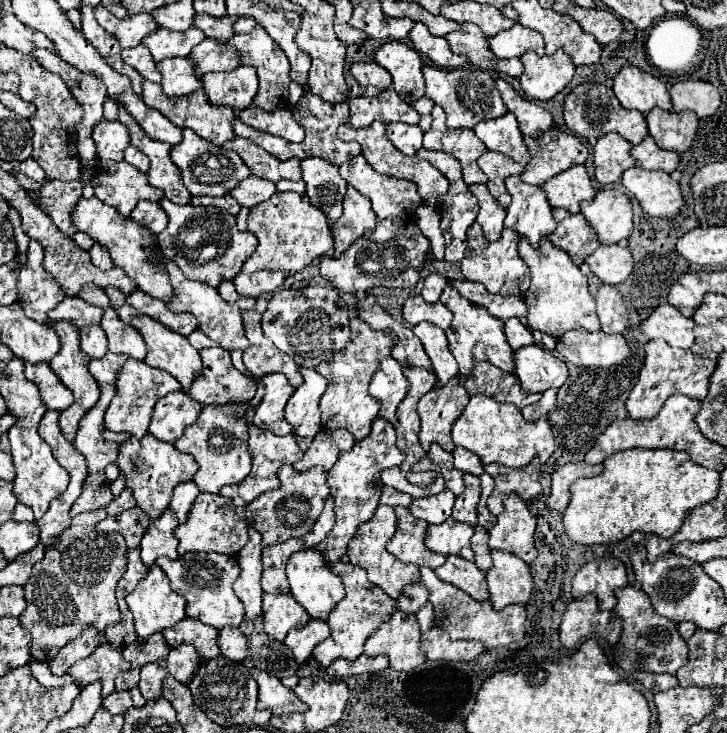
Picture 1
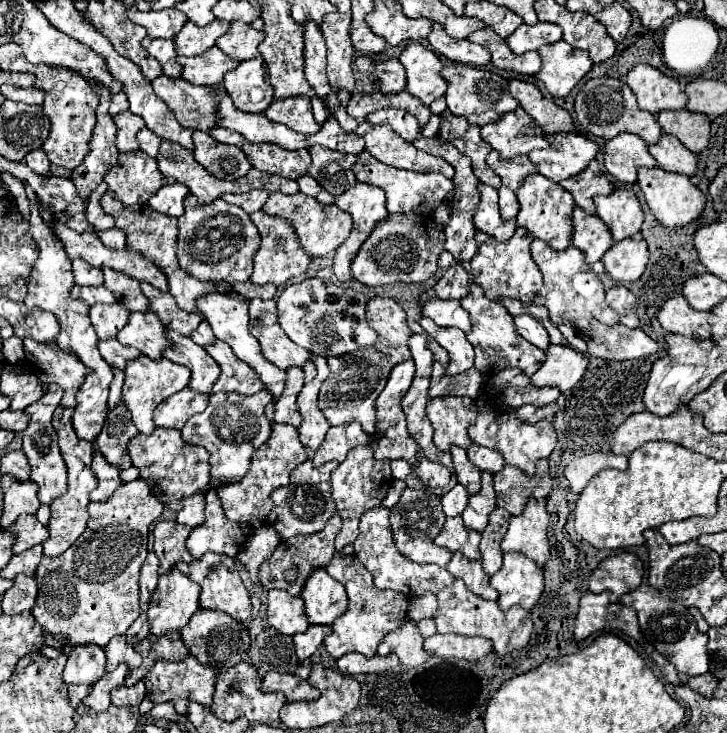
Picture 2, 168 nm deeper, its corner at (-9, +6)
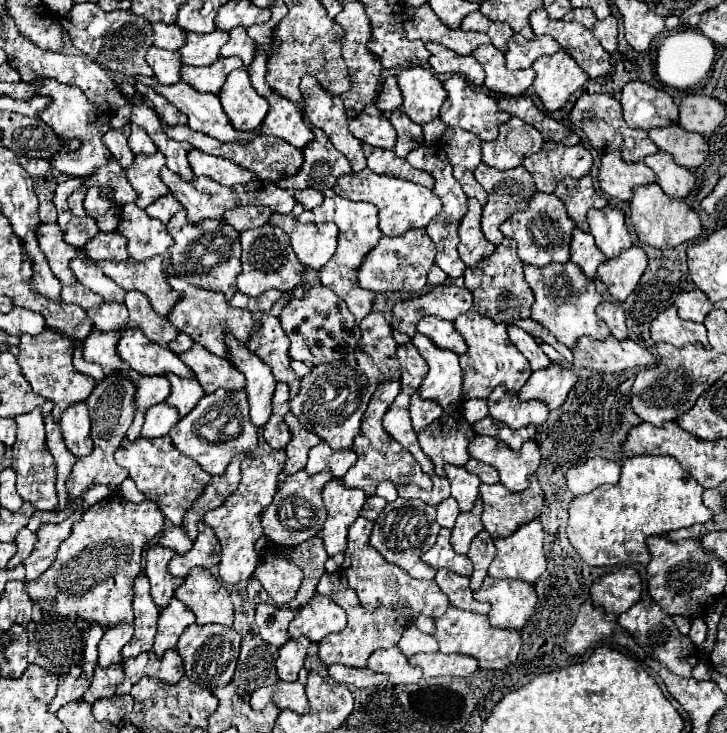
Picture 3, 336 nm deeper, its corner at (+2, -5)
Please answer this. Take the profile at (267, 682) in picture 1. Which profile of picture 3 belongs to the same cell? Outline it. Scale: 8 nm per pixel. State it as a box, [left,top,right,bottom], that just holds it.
[252,682,310,714]

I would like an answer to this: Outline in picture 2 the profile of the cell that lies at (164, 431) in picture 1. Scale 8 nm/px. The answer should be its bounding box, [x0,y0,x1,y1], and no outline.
[153,389,209,429]

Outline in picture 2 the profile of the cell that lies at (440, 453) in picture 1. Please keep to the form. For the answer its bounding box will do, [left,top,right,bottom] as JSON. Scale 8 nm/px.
[451,447,481,495]

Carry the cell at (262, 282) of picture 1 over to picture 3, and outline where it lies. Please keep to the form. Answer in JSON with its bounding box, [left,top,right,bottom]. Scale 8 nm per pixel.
[238,224,306,296]

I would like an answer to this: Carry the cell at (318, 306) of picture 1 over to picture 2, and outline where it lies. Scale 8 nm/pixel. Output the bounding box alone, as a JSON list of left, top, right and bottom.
[277,277,375,357]

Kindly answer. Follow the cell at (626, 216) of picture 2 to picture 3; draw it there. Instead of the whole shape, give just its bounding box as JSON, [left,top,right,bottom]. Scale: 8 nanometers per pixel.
[588,204,632,258]

